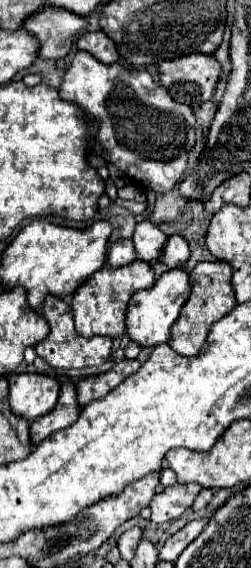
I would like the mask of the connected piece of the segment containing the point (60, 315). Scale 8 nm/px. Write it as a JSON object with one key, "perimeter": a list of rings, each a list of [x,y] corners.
{"perimeter":[[[48,296],[42,304],[42,314],[50,324],[50,334],[34,346],[36,354],[40,358],[44,358],[52,368],[86,368],[86,366],[100,366],[110,358],[112,352],[112,340],[104,338],[104,336],[96,336],[96,338],[84,338],[78,336],[74,330],[74,322],[72,322],[72,310],[70,304],[62,298],[56,296]]]}

